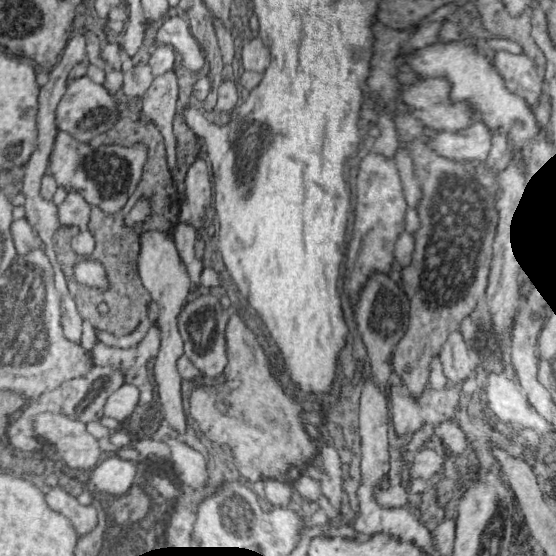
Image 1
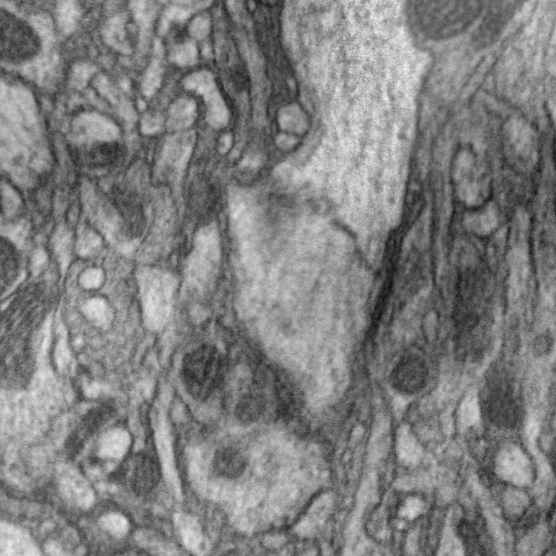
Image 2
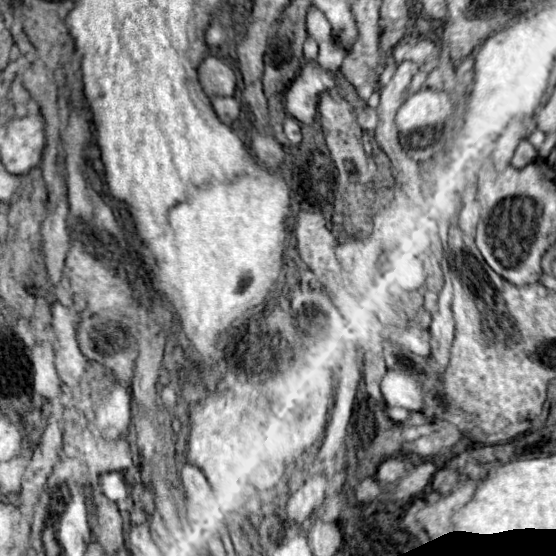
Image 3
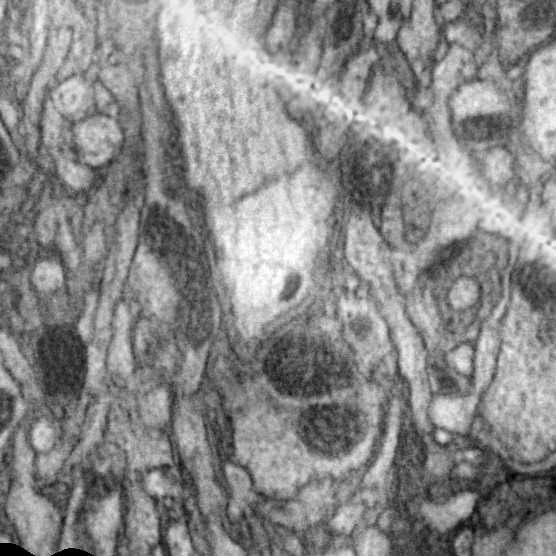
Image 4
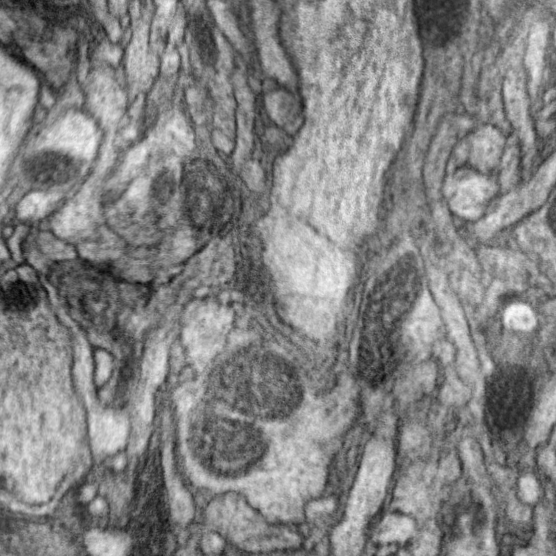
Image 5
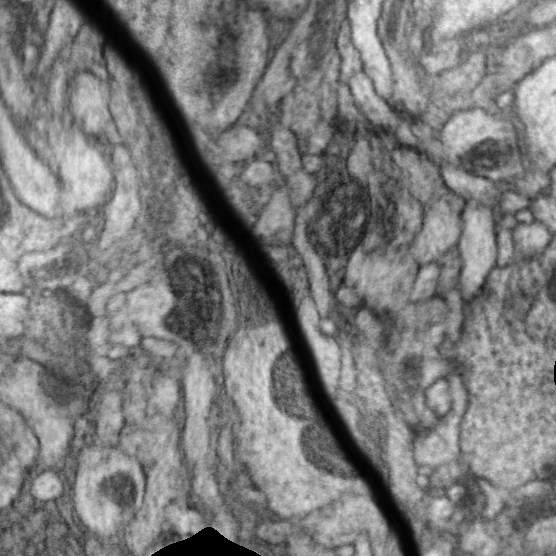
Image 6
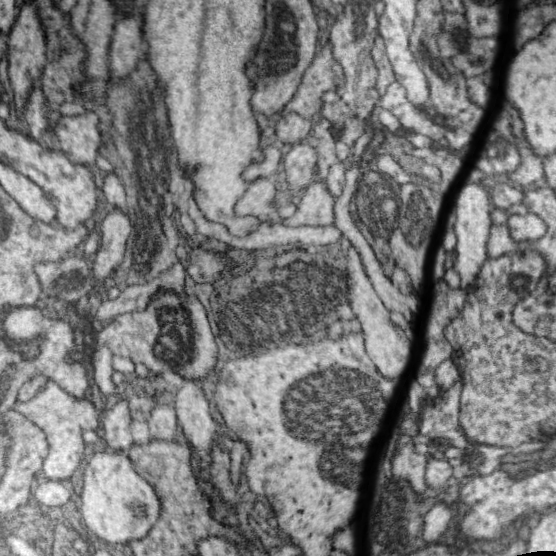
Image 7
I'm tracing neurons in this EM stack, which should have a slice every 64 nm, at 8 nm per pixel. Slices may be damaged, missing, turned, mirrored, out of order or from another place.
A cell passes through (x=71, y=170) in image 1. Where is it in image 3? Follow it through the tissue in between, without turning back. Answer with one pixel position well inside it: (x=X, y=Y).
(x=392, y=213)

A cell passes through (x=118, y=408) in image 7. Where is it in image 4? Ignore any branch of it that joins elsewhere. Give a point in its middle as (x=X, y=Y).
(x=97, y=417)

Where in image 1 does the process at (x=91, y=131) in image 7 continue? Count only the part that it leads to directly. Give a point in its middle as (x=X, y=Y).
(x=520, y=77)

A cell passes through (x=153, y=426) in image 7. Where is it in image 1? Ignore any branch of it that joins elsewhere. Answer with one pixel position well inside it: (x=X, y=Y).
(x=405, y=412)

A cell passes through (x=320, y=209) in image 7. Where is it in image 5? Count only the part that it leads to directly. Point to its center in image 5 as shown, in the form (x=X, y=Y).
(x=252, y=175)

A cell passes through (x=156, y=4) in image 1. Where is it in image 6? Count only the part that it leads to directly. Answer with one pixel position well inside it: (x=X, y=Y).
(x=377, y=110)

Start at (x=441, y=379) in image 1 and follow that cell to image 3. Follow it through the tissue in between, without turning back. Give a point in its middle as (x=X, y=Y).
(x=71, y=366)

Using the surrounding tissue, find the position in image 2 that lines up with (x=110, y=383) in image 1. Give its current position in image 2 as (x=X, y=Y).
(x=102, y=422)

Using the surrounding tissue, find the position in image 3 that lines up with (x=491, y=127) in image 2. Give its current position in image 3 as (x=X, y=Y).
(x=9, y=94)

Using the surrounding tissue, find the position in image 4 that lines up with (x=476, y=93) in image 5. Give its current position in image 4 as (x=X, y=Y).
(x=97, y=44)

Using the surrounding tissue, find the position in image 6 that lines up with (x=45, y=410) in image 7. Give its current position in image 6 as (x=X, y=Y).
(x=32, y=394)

